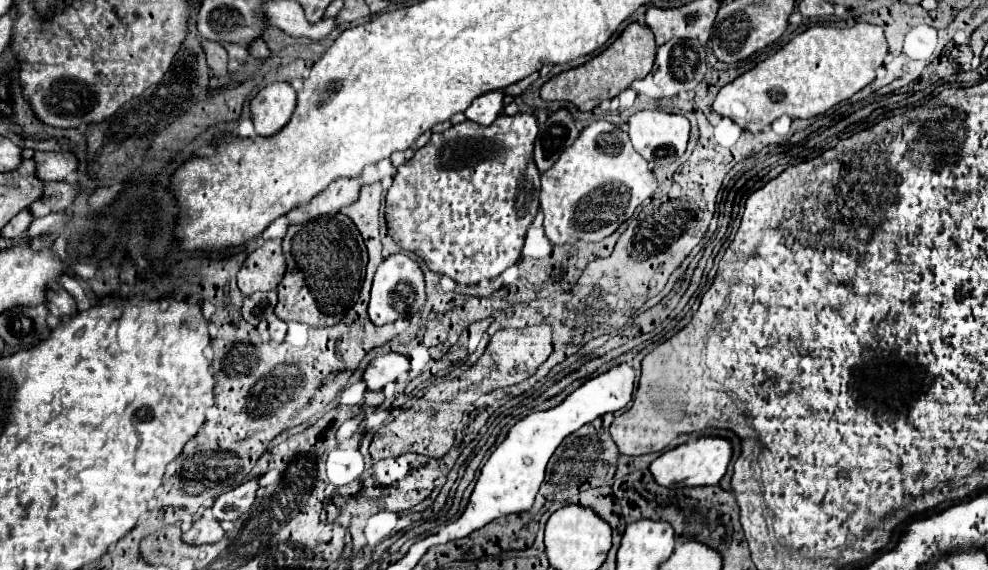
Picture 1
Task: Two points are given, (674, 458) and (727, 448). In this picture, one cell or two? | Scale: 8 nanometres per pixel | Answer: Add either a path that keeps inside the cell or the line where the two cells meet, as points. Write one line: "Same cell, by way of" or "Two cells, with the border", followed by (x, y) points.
Same cell, by way of (679, 452), (708, 454)

